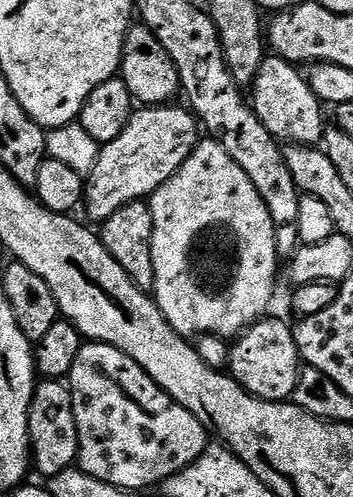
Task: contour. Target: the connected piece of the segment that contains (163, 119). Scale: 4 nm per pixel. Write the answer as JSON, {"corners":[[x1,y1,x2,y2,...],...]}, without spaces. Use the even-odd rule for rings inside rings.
{"corners":[[146,105,135,110,124,133,99,150,96,165,84,183,87,220,95,219,95,224,101,225,105,219,112,217,112,213,116,213,116,209,149,200,154,191,164,185,164,181,182,168,200,142,200,123,193,111,185,106,174,106,178,105]]}

